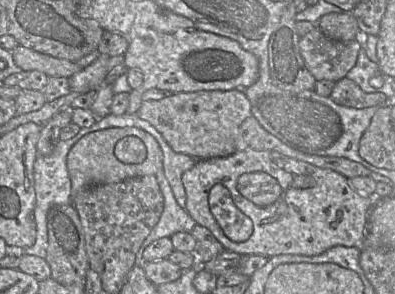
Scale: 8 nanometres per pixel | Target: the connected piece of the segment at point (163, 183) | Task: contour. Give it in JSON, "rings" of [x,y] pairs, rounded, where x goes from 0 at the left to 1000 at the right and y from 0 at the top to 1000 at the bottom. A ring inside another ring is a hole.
{"rings":[[[400,582],[392,599],[413,660],[415,704],[403,752],[370,806],[344,867],[342,901],[357,908],[365,908],[362,857],[387,820],[413,806],[430,810],[438,796],[458,786],[481,789],[489,769],[496,765],[481,745],[476,721],[446,684],[415,582]]]}

